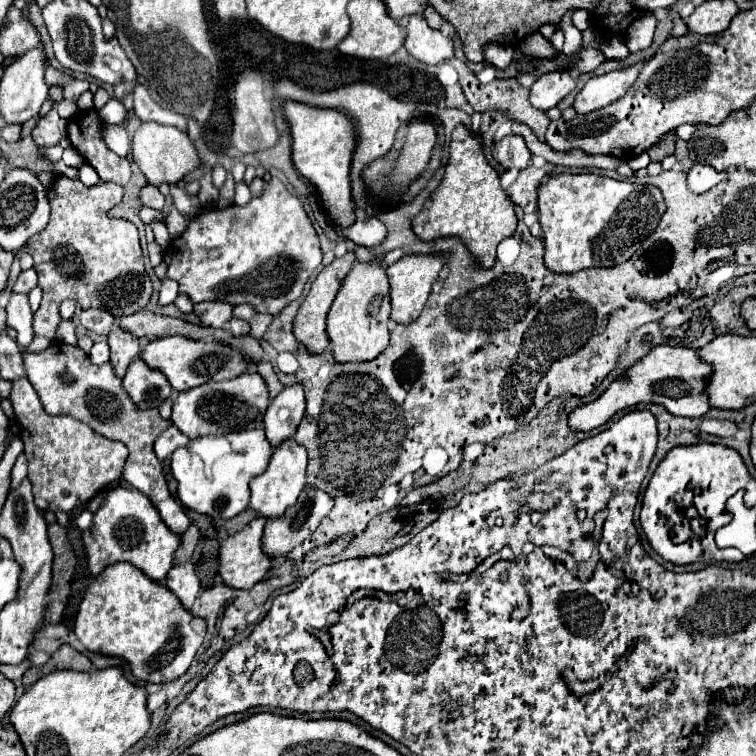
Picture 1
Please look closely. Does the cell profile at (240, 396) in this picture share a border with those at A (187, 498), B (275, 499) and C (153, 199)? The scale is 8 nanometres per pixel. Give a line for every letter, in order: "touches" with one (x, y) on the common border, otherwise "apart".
A: touches (225, 433)
B: apart
C: apart

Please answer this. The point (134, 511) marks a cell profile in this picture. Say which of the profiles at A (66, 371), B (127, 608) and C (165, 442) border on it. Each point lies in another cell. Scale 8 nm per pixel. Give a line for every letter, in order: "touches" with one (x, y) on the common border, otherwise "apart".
A: touches (156, 509)
B: touches (132, 565)
C: apart

